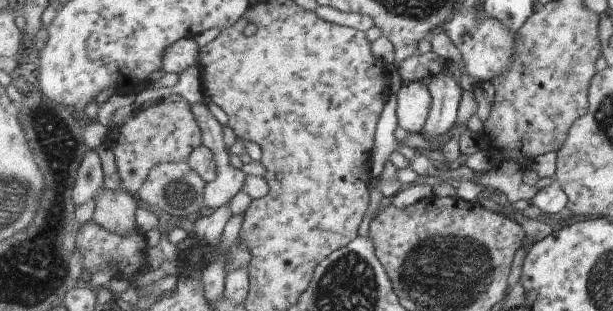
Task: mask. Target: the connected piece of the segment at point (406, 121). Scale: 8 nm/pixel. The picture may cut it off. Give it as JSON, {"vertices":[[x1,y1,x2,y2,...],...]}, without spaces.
{"vertices":[[429,81,410,82,397,94,398,123,411,133,421,133,432,115,434,97]]}

